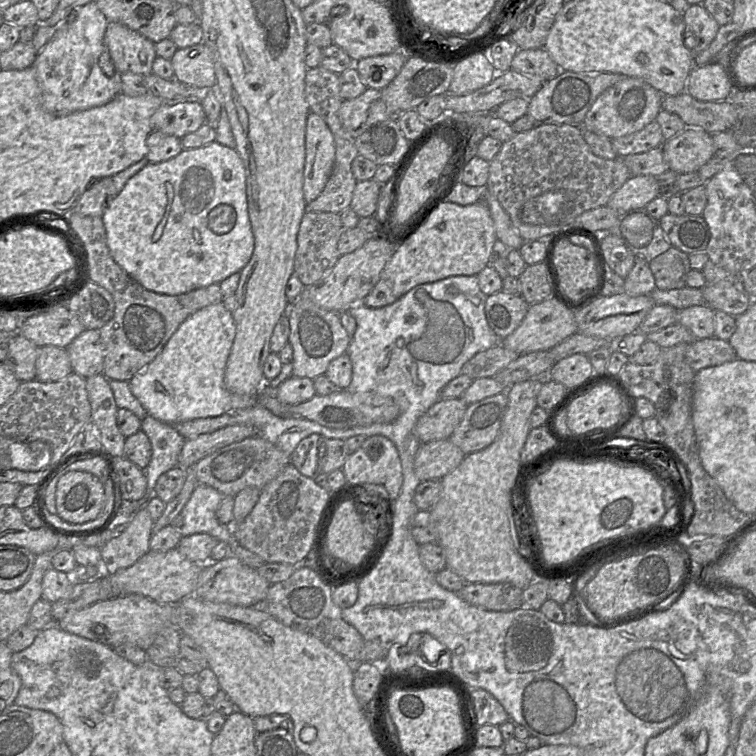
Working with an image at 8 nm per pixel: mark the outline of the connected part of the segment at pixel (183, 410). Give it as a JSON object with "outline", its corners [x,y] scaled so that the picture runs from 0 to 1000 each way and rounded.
{"outline":[[[295,399],[272,405],[241,426],[214,464],[171,504],[176,522],[196,549],[231,561],[343,534],[368,552],[385,552],[381,550],[384,536],[372,533],[365,522],[348,521],[344,516],[340,522],[317,522],[299,513],[296,496],[311,442],[308,415]]]}

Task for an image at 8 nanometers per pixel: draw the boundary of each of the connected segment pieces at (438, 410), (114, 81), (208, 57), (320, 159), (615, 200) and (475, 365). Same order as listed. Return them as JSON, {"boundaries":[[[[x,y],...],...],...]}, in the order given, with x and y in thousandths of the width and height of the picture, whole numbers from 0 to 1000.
{"boundaries":[[[[610,526],[581,528],[552,557],[549,575],[558,587],[594,581],[619,536]]],[[[124,1],[102,11],[90,28],[77,38],[60,62],[49,71],[40,87],[46,93],[53,115],[54,139],[70,152],[90,152],[98,148],[136,140],[160,123],[160,97],[152,87],[139,58],[143,26]]],[[[265,57],[246,63],[235,63],[225,78],[230,103],[265,122],[286,116],[283,79],[279,66]]],[[[409,148],[403,180],[405,209],[401,254],[405,270],[414,267],[431,246],[443,216],[443,187],[425,153]]],[[[865,233],[832,235],[806,263],[803,271],[819,282],[852,275],[872,258],[873,245]]],[[[660,454],[624,472],[612,483],[610,495],[618,496],[626,503],[631,500],[652,499],[661,489],[671,485],[675,479],[681,476],[685,471],[688,470],[667,460],[663,454]]]]}

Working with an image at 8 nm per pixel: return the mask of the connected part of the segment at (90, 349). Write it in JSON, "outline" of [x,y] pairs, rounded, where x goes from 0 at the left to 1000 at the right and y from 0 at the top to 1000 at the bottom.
{"outline":[[[112,435],[86,462],[98,493],[110,500],[136,495],[138,455],[131,435]]]}

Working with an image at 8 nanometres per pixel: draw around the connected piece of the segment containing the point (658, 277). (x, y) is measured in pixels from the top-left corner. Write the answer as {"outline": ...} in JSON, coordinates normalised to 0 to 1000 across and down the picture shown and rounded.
{"outline":[[[886,327],[858,347],[866,370],[866,378],[873,384],[898,382],[907,378],[907,365],[914,357],[911,337],[894,327]]]}

